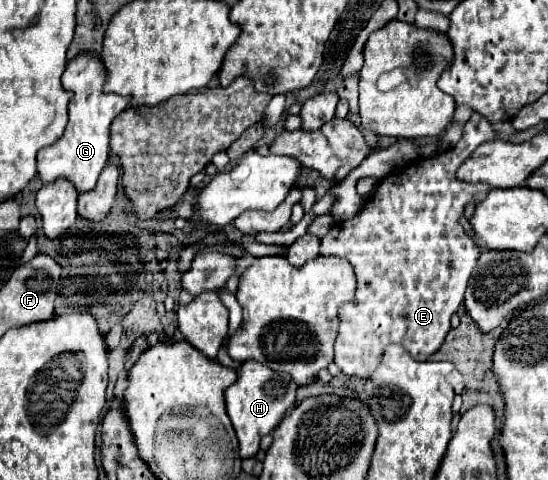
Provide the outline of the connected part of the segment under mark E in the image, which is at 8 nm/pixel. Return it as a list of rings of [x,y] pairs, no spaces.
[[[474,113],[464,127],[464,137],[454,149],[448,149],[436,157],[418,159],[402,169],[402,177],[388,175],[384,177],[372,197],[364,203],[358,215],[348,221],[334,225],[322,237],[322,255],[340,255],[346,257],[356,271],[358,289],[356,297],[340,307],[340,331],[336,339],[336,359],[334,363],[346,375],[368,379],[382,361],[382,351],[390,343],[402,345],[412,359],[426,361],[434,351],[444,343],[446,333],[450,331],[450,315],[458,311],[464,303],[464,291],[468,277],[478,261],[478,245],[464,233],[460,217],[464,207],[470,201],[482,201],[490,191],[486,183],[466,183],[456,177],[458,167],[470,157],[470,153],[486,141],[494,141],[498,135],[488,119]]]

